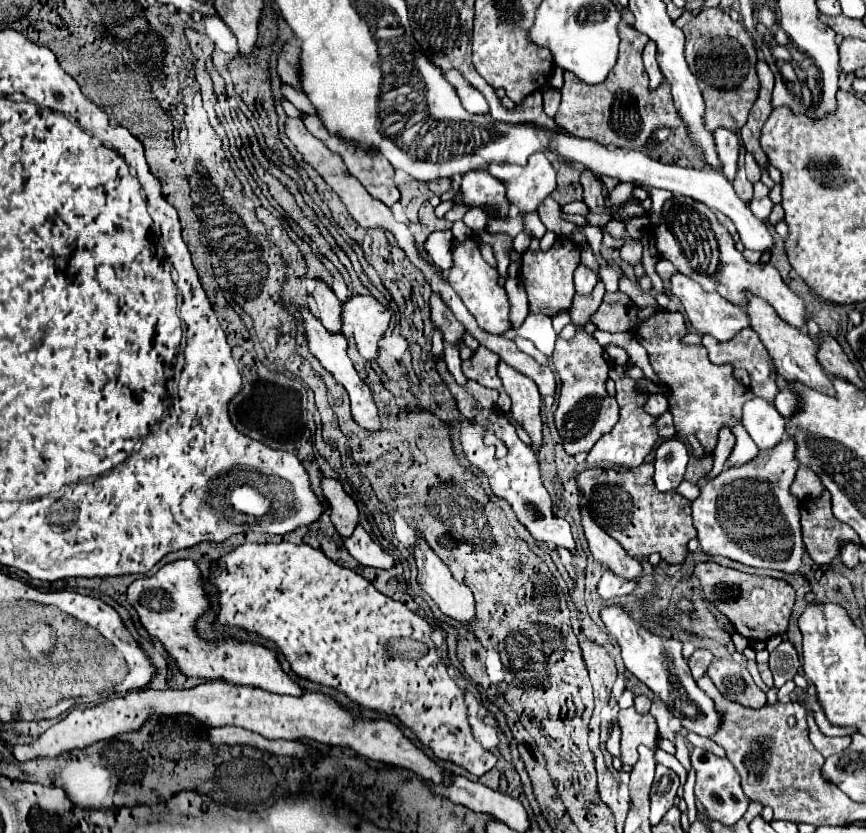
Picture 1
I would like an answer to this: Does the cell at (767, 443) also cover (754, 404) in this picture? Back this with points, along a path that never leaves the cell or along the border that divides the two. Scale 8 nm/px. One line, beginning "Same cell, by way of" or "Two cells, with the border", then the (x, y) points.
Same cell, by way of (753, 425)

